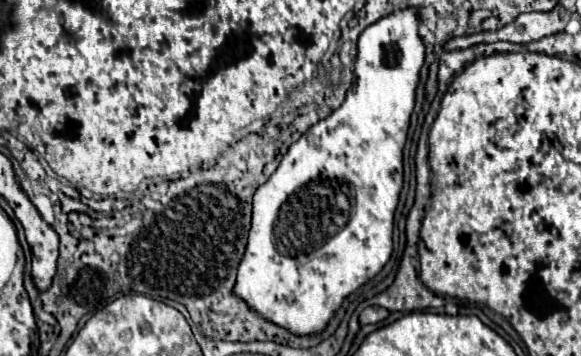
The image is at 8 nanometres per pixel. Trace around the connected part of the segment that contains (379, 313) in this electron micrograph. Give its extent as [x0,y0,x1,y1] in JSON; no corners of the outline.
[360,306,388,324]

